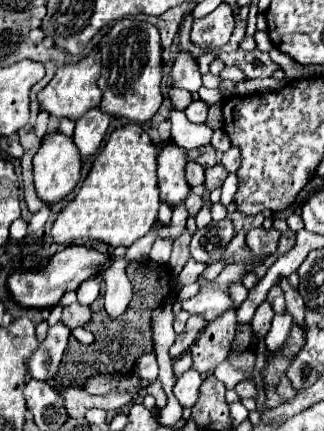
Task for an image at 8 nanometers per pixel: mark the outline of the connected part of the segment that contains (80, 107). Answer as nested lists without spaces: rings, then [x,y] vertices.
[[[92,50],[84,60],[58,68],[56,76],[48,82],[48,86],[38,92],[40,108],[46,110],[50,116],[56,116],[56,118],[78,120],[90,108],[96,108],[102,100],[102,92],[96,84],[98,76],[100,76],[100,52]]]

